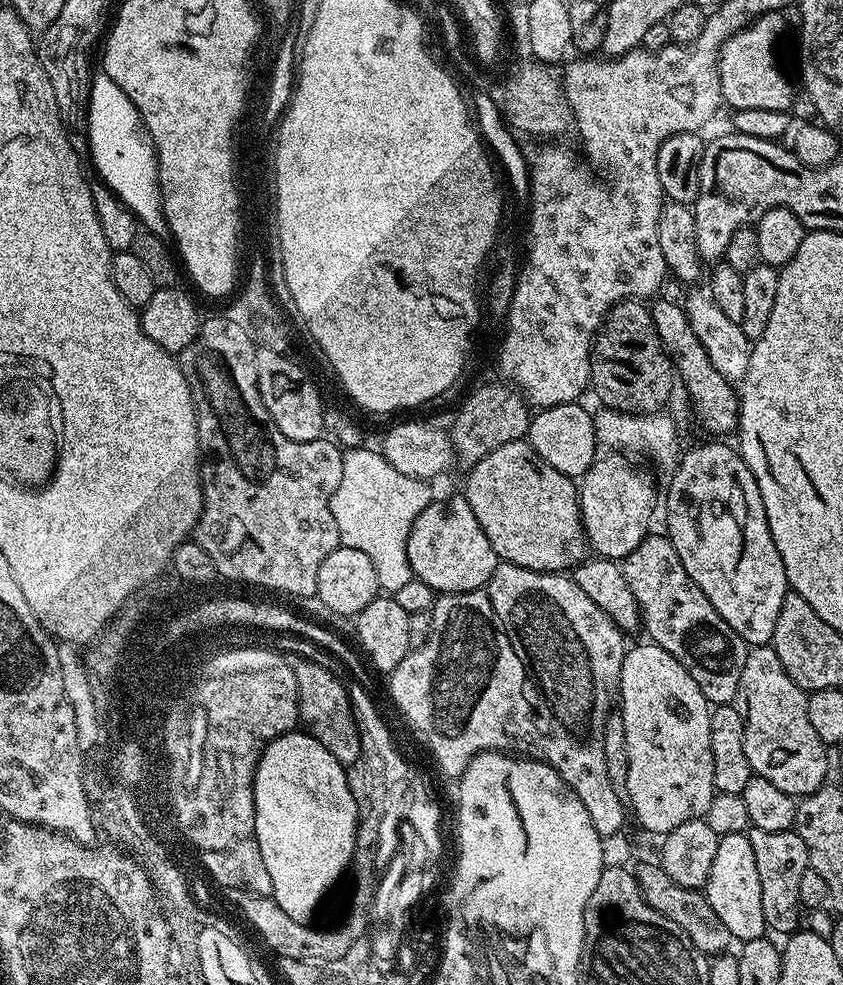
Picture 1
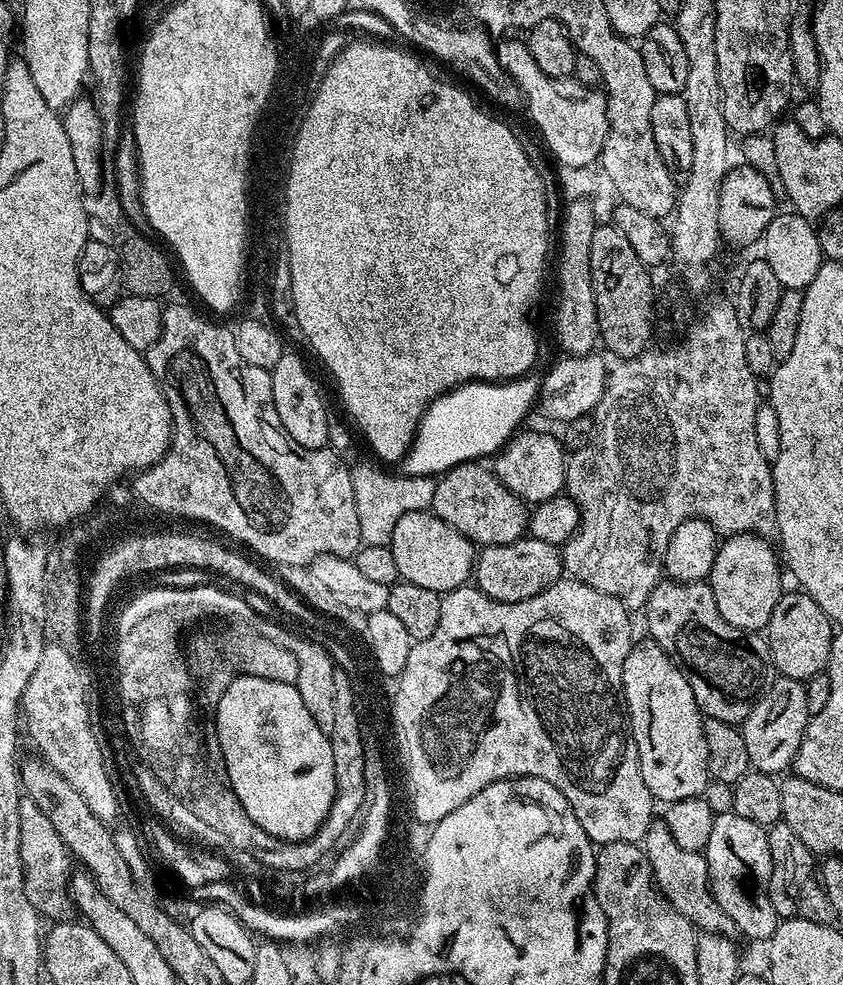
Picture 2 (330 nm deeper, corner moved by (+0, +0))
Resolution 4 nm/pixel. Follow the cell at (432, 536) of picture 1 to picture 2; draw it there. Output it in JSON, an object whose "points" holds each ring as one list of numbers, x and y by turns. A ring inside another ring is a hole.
{"points":[[431,511,402,514,398,526,394,526,390,547,400,571,400,580,414,582,414,586,447,594,455,588,465,587,473,579,477,549,472,541,458,534,454,526,442,522,442,518]]}

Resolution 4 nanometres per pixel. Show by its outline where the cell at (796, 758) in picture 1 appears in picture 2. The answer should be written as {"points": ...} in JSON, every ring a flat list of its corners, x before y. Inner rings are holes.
{"points":[[788,676,773,679,772,685,760,695,742,725,746,754,750,754,752,768,769,774,787,773,798,754,798,746,802,746,809,719,804,684]]}

